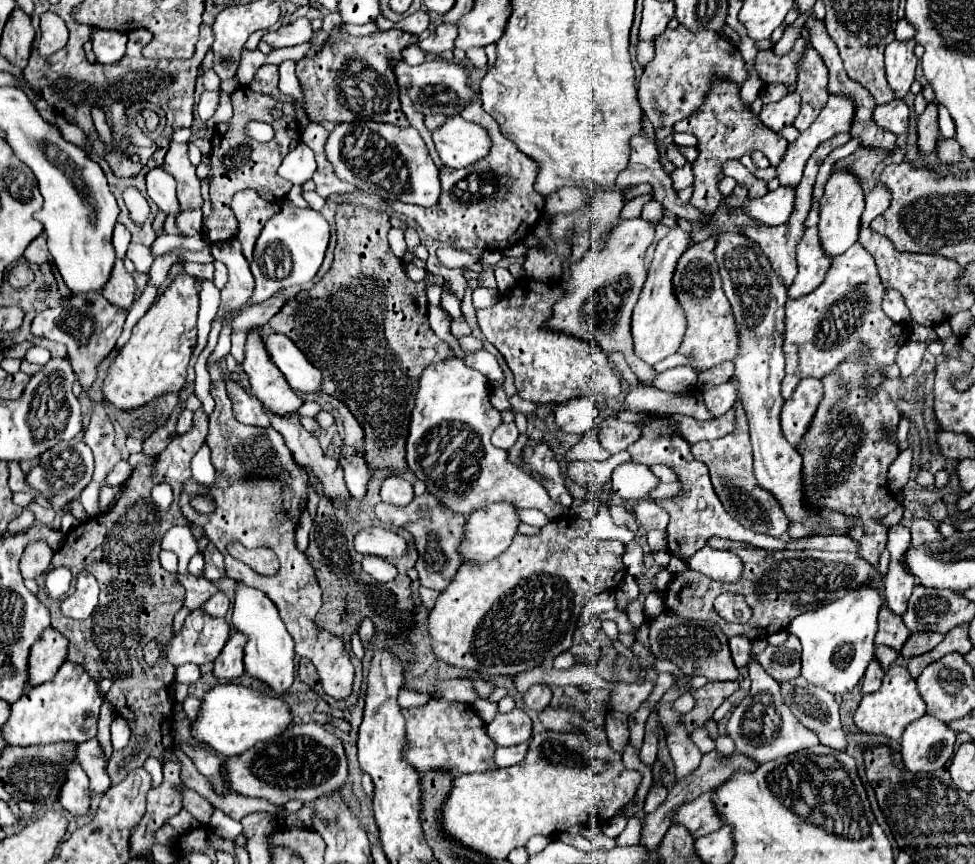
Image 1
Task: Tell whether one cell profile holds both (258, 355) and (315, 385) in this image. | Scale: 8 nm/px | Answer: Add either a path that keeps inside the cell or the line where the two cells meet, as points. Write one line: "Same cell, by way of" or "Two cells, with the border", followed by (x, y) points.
Two cells, with the border (267, 332), (265, 335), (266, 348), (274, 364), (279, 366), (280, 372), (284, 374), (290, 388), (299, 394)

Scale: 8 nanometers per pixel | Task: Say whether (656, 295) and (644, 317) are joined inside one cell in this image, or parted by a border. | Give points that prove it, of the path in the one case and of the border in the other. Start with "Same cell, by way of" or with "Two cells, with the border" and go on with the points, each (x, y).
Same cell, by way of (655, 309)

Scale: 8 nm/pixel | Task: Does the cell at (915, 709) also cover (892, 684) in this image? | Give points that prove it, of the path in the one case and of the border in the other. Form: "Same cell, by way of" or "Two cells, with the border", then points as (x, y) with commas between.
Same cell, by way of (909, 691)

